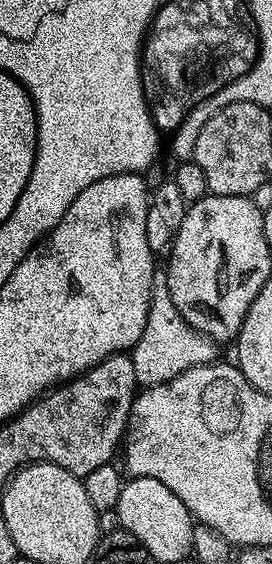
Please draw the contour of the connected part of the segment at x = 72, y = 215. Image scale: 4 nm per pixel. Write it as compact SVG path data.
M127 172L102 178L86 186L86 190L82 190L82 194L70 202L70 210L66 210L58 226L52 229L52 245L48 250L48 260L56 260L56 268L48 268L48 284L72 284L72 292L88 292L88 308L104 308L104 324L120 324L120 340L128 340L128 350L138 342L146 326L152 285L157 275L158 260L150 250L150 242L146 242L150 184L144 178L141 173Z

